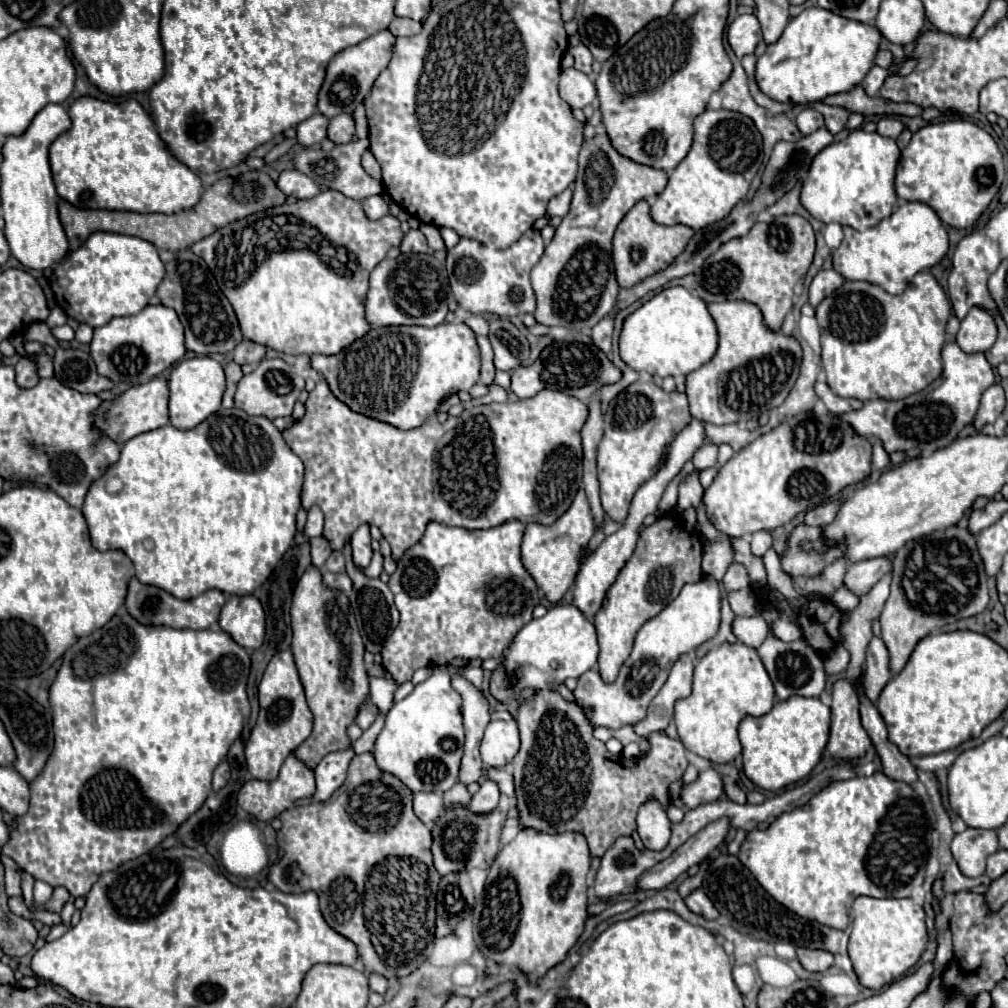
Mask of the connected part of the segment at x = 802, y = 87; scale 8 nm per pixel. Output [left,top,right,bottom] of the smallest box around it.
[754,6,882,106]

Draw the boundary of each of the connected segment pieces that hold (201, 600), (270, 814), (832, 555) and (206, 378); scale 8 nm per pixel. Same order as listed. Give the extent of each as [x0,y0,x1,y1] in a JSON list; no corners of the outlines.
[[124,578,226,630],[238,754,314,822],[780,526,842,578],[168,356,226,430]]

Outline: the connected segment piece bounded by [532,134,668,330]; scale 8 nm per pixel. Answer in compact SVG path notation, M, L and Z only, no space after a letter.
M600 134L592 140L584 140L580 156L578 156L578 176L574 184L574 198L570 212L562 218L562 224L556 228L556 236L546 246L544 256L540 262L532 268L532 288L536 292L536 322L544 326L564 326L564 328L576 328L580 330L586 322L586 326L596 326L602 318L606 318L616 302L618 296L618 282L614 278L614 266L612 266L612 236L620 220L634 208L640 200L652 200L658 196L668 182L668 174L662 170L654 170L650 166L636 164L624 156L620 156L606 134Z

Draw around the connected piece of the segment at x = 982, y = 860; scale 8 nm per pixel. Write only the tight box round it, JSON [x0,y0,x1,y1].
[950,828,1000,876]

